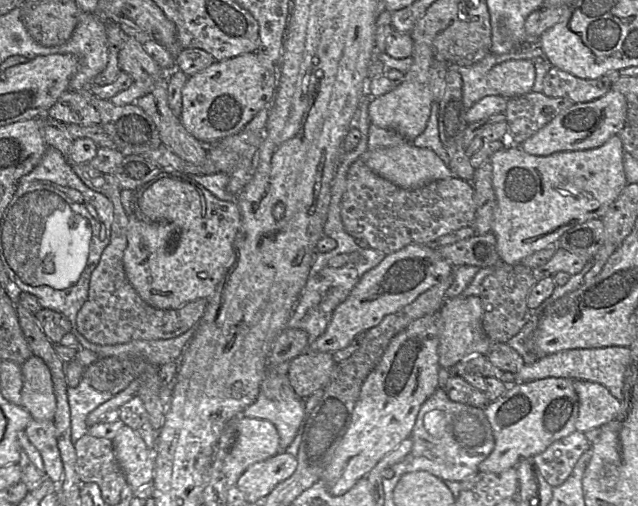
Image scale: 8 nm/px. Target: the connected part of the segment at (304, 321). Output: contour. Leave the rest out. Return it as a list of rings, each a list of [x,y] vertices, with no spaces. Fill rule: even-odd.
[[[350,234],[344,235],[342,242],[337,243],[337,246],[333,250],[317,253],[310,268],[307,282],[287,322],[287,327],[306,331],[310,342],[317,339],[325,332],[336,307],[348,297],[353,287],[359,282],[362,276],[367,271],[377,266],[385,256],[386,254],[384,252],[375,250],[371,247],[361,248],[357,244],[356,239]],[[351,252],[358,252],[361,254],[364,258],[364,262],[349,262],[342,267],[331,267],[328,264],[331,258],[339,254],[349,254]]]

